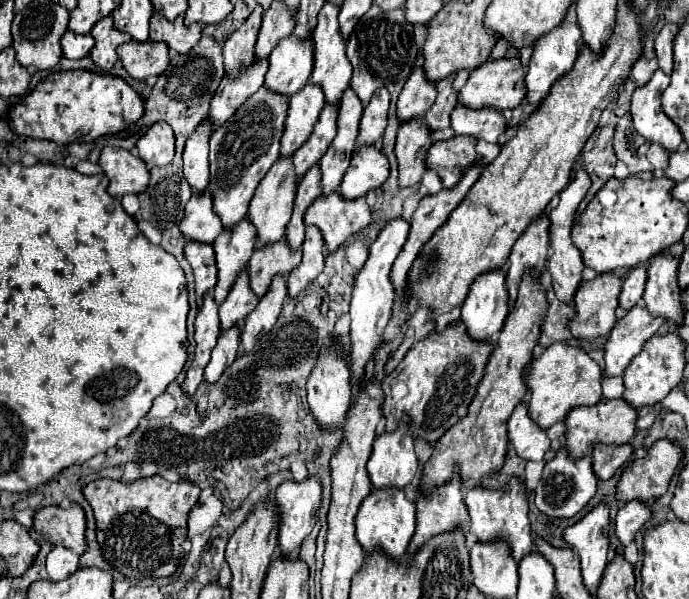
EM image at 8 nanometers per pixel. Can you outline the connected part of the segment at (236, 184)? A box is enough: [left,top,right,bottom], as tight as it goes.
[209,86,287,228]

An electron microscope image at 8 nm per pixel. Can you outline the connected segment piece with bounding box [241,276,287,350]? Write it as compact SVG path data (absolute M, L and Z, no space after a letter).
M275 276L267 294L259 300L257 308L243 322L243 328L241 328L243 350L251 350L255 346L259 332L271 330L271 326L277 322L277 316L281 312L285 298L287 298L285 276Z

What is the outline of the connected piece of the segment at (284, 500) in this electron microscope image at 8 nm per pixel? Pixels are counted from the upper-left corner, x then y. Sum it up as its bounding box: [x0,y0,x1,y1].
[273,476,323,558]

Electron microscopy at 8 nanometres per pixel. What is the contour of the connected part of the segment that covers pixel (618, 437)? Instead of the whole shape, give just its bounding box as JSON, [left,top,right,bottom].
[565,398,637,456]

